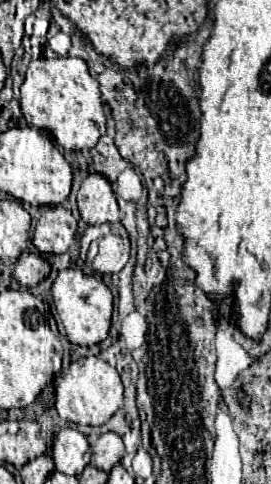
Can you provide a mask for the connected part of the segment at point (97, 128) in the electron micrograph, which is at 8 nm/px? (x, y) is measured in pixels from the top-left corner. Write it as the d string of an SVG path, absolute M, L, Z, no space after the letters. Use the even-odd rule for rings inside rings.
M33 59L21 85L21 111L27 123L47 129L55 137L57 145L67 151L91 149L105 133L105 113L99 83L95 83L95 79L89 75L83 59Z

